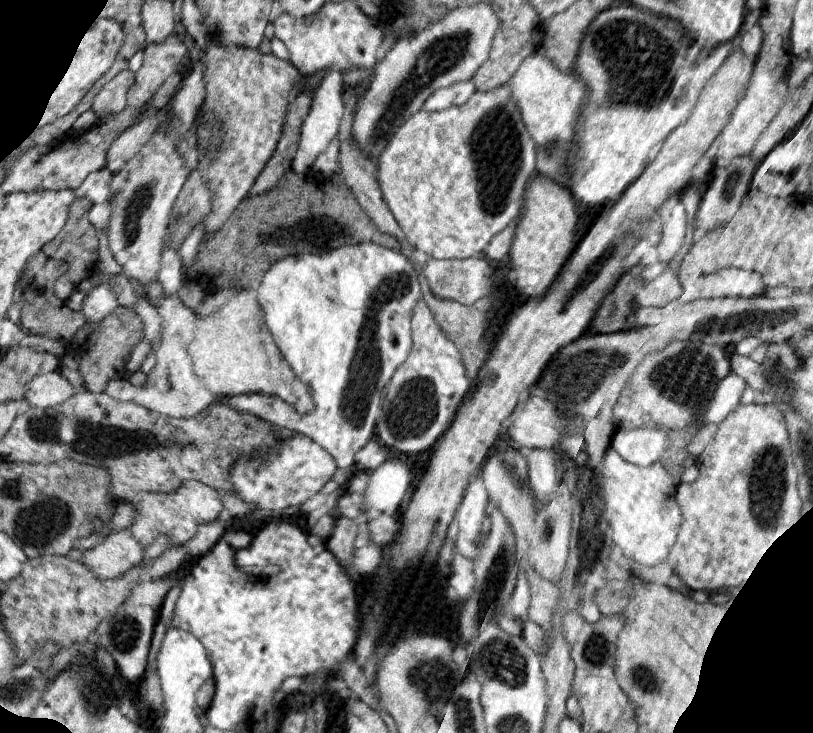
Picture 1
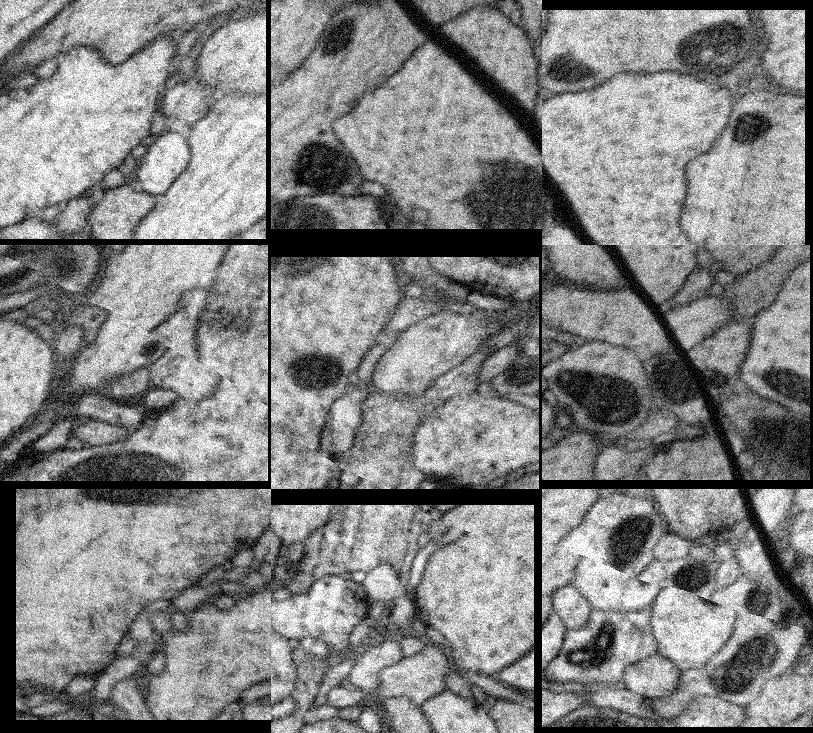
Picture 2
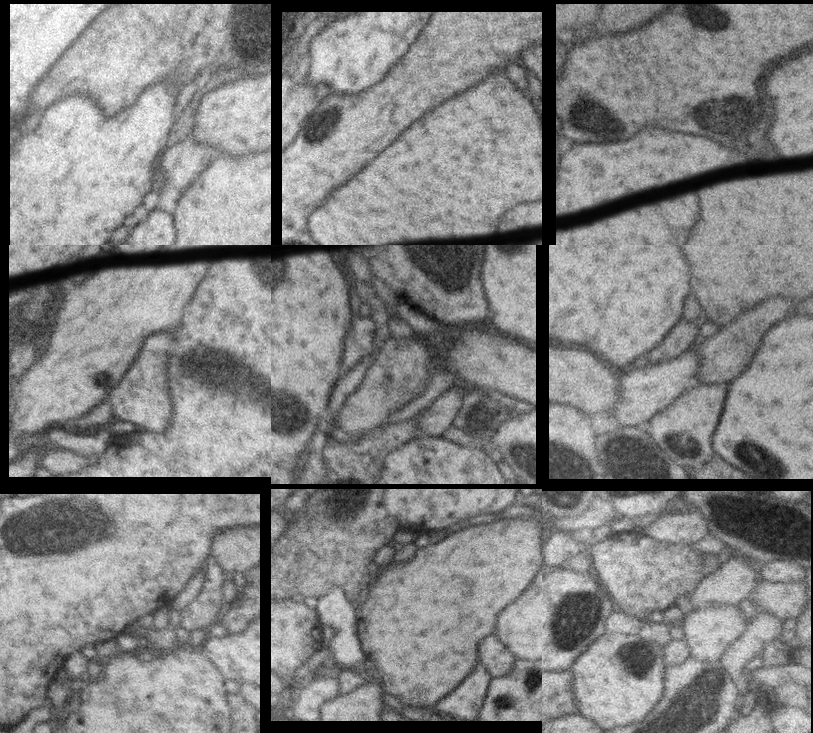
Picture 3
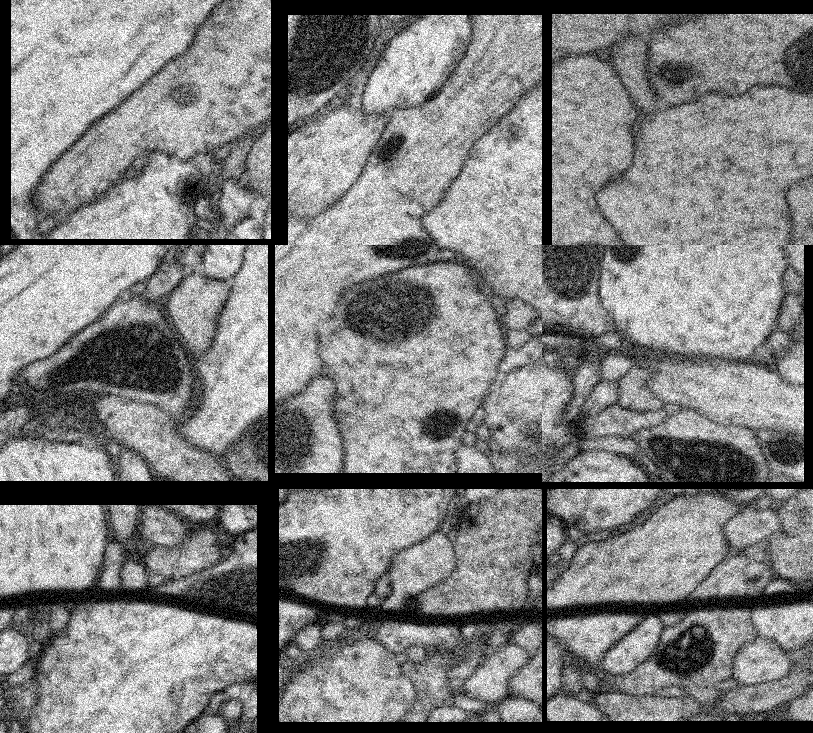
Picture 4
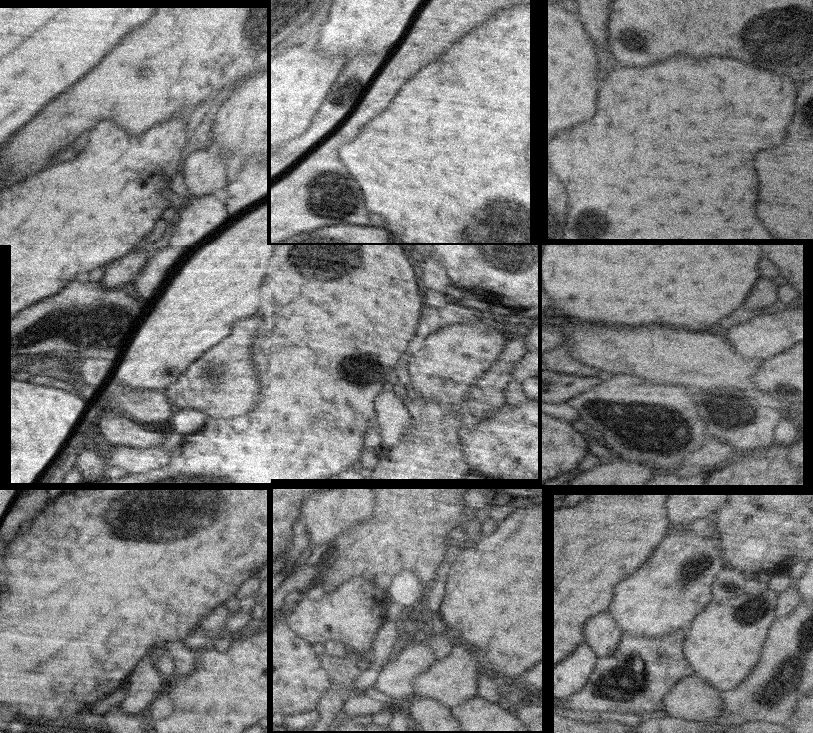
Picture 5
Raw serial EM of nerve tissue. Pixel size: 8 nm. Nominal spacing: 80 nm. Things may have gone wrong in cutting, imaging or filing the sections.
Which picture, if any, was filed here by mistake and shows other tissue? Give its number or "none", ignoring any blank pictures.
1

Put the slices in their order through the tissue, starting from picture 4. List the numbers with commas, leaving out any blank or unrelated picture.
4, 5, 2, 3

